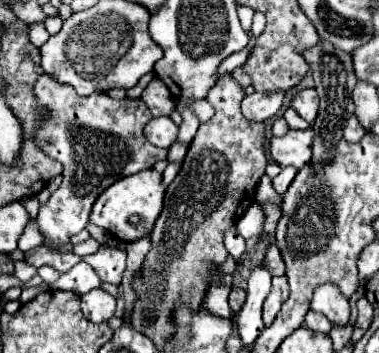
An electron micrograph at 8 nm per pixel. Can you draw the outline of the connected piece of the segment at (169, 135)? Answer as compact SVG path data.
M156 117L144 127L144 137L162 149L168 149L178 137L178 125L170 117Z

